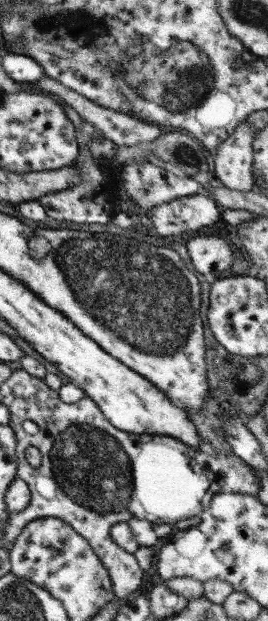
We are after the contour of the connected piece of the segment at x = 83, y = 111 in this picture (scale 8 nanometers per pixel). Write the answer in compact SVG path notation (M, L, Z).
M42 75L40 79L31 85L36 90L41 90L44 92L49 92L52 95L57 95L59 99L70 106L76 113L81 117L82 120L91 123L96 129L99 129L99 132L103 137L112 141L116 146L126 145L131 146L134 144L143 143L146 144L149 141L152 141L154 138L157 138L165 131L166 128L156 126L155 124L147 124L132 115L123 114L119 111L114 111L113 109L106 109L102 106L95 105L92 101L82 98L78 93L64 87L61 83L58 83L55 79L48 77L47 75Z

